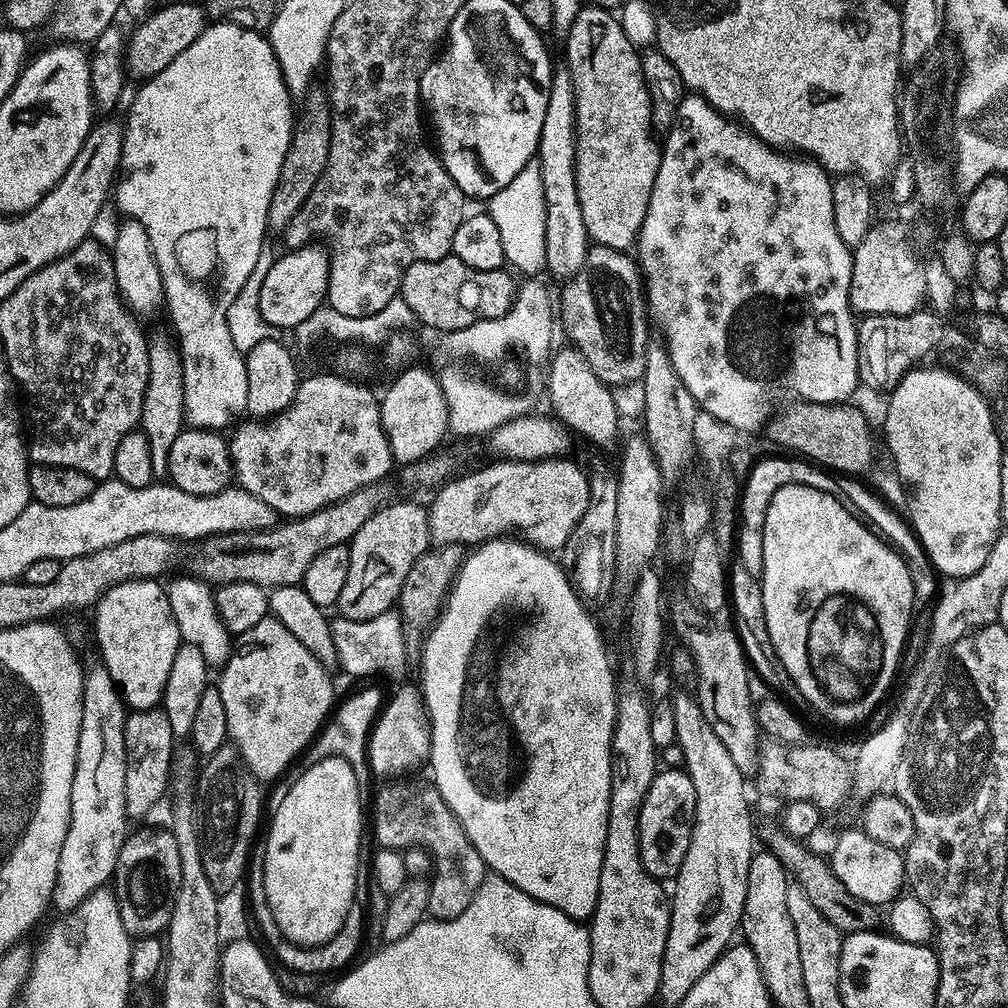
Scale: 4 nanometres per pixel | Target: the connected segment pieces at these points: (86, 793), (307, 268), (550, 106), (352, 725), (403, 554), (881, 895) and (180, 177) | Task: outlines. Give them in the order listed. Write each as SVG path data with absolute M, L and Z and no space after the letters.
M103 666L88 668L84 673L84 689L82 690L82 726L78 734L78 754L76 755L76 770L74 772L74 782L70 792L70 826L66 830L66 842L62 842L62 854L58 860L58 874L56 875L56 890L54 893L55 903L61 904L61 909L67 910L76 907L85 900L89 894L98 888L103 888L113 879L118 862L118 854L122 850L125 840L130 835L130 817L126 810L126 766L128 765L128 755L126 754L126 742L124 741L124 718L126 715L126 705L123 696L116 689L114 678L110 678L108 669Z
M305 246L285 251L277 255L270 266L270 274L266 274L266 282L262 282L260 291L260 309L262 318L273 329L288 328L295 330L299 324L306 322L314 310L325 303L329 295L328 289L328 256L317 246Z
M567 66L553 71L550 94L546 102L546 118L542 122L540 145L536 156L542 174L544 209L546 210L546 260L547 271L559 278L576 273L586 258L590 241L582 222L582 206L578 206L576 193L576 107L574 106L574 84Z
M364 688L361 692L354 693L349 700L344 700L341 704L339 701L338 707L331 713L330 719L321 727L316 739L303 753L303 767L309 768L326 758L337 756L350 762L361 793L371 793L374 788L374 783L372 784L374 773L368 762L368 738L381 708L382 699L380 700L380 692L376 688Z
M385 503L366 522L362 522L362 530L354 534L348 544L350 550L350 574L346 574L346 586L342 586L342 594L338 598L336 608L339 615L346 620L369 620L378 618L378 614L393 611L399 601L404 583L408 581L410 566L418 562L418 558L429 551L428 508L420 504Z
M862 830L841 831L837 835L830 853L830 863L838 882L842 882L842 886L846 886L854 898L862 898L877 906L891 905L906 884L903 855L895 848L882 846L882 842L874 842L874 838Z
M212 22L205 27L204 32L162 70L162 74L151 76L149 80L139 85L136 97L128 108L128 121L123 121L124 145L120 155L122 175L114 188L114 204L124 211L125 217L142 222L146 226L146 234L150 234L150 246L156 255L158 270L162 274L164 283L163 303L172 315L172 328L178 341L182 358L182 374L184 375L184 419L193 428L207 428L209 430L224 430L224 427L235 425L247 413L246 406L246 366L245 353L234 346L230 339L230 326L226 322L226 314L230 310L230 302L238 298L242 286L246 286L246 278L254 270L258 262L258 254L266 246L264 232L269 231L268 211L270 210L270 194L274 194L274 186L278 182L278 170L282 170L282 158L286 158L292 126L294 123L294 103L282 70L276 61L276 55L271 44L259 31L241 28L231 22Z

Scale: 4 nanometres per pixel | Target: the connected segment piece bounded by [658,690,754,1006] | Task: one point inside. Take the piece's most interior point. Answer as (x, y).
(706, 907)

